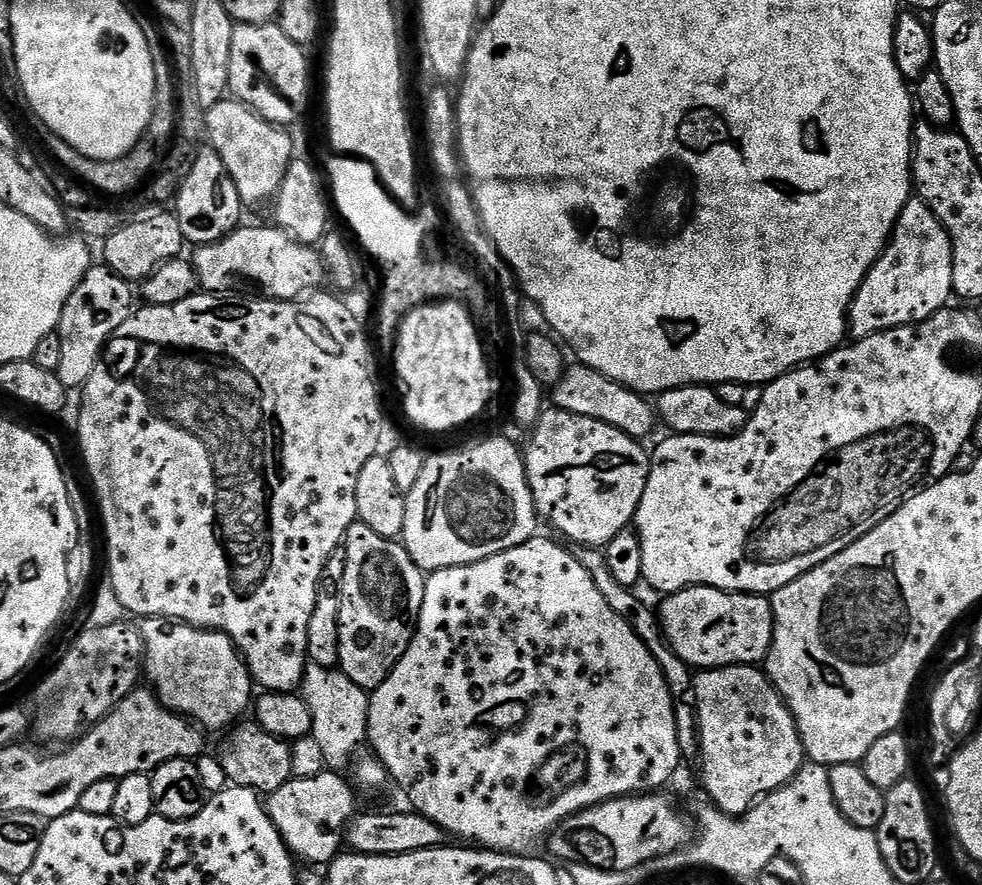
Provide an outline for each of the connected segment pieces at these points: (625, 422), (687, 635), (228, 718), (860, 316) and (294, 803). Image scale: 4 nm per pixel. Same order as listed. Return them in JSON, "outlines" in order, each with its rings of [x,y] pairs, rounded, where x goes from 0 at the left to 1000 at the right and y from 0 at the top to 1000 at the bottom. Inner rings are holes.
{"outlines":[[[[575,415],[573,423],[570,424],[570,429],[561,435],[560,452],[565,460],[576,463],[580,468],[593,468],[593,472],[605,472],[609,477],[617,477],[617,481],[625,481],[643,493],[644,496],[651,498],[655,498],[656,493],[663,490],[664,482],[669,482],[669,462],[665,458],[663,461],[656,453],[659,451],[653,444],[617,427],[604,416],[586,415]]],[[[696,664],[675,675],[670,684],[672,706],[681,730],[705,757],[738,755],[748,750],[773,751],[781,742],[788,716],[788,694],[782,673],[767,673],[761,669],[737,669],[733,664]]],[[[164,696],[150,697],[145,713],[145,755],[150,772],[173,803],[195,814],[213,828],[227,828],[235,824],[252,800],[254,803],[259,791],[259,769],[240,727],[233,719],[217,714],[215,710],[200,710],[196,705],[167,701]]],[[[926,225],[912,247],[908,270],[900,286],[882,310],[864,347],[863,379],[869,385],[881,384],[891,375],[904,375],[924,366],[934,366],[947,359],[970,338],[969,270],[961,252],[945,235],[942,226]]],[[[331,870],[322,878],[296,879],[284,888],[283,893],[272,896],[273,922],[289,948],[289,955],[293,957],[294,963],[302,973],[311,972],[314,975],[311,977],[337,976],[351,953],[354,930],[364,921],[364,892],[357,885],[354,887],[346,877],[349,876],[345,871]]]]}

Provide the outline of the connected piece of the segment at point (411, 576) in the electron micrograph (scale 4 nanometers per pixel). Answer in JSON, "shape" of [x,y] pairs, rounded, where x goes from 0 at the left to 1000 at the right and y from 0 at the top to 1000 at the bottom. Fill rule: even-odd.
{"shape":[[[360,591],[350,606],[348,628],[350,624],[350,652],[346,655],[346,758],[356,766],[356,771],[365,771],[373,780],[382,780],[393,771],[393,766],[401,757],[401,753],[413,739],[418,725],[424,715],[424,704],[430,689],[432,675],[433,647],[420,634],[410,614],[389,608],[389,603],[381,603],[377,594]]]}

